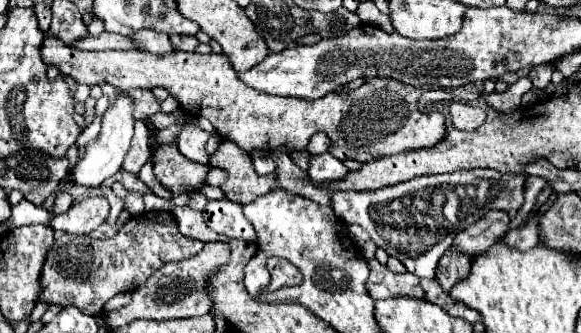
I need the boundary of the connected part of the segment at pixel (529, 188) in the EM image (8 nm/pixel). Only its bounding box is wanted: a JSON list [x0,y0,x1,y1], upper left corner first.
[510,176,547,229]

